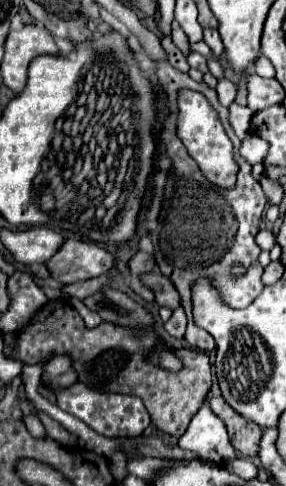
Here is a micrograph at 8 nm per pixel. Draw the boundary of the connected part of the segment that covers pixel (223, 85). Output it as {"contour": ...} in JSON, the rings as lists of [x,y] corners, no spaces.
{"contour":[[[219,80],[216,91],[218,94],[218,99],[223,106],[229,107],[234,101],[237,94],[237,88],[238,84],[236,83],[229,80]]]}

